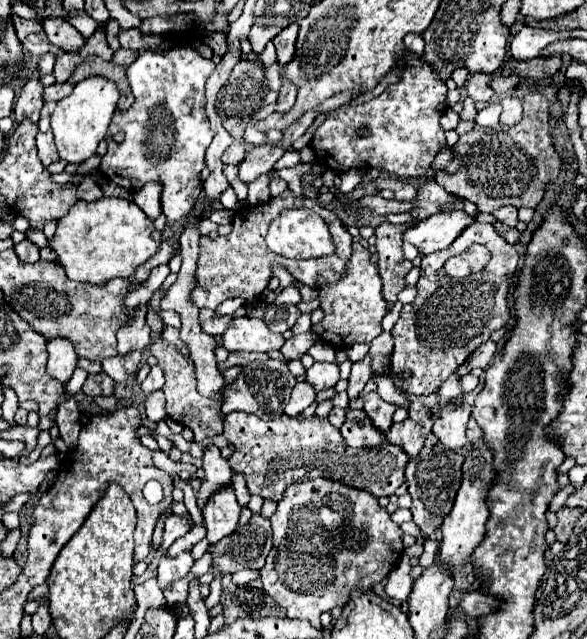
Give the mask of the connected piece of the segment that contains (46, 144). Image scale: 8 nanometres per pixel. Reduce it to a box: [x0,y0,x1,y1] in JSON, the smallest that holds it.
[37,132,59,166]

